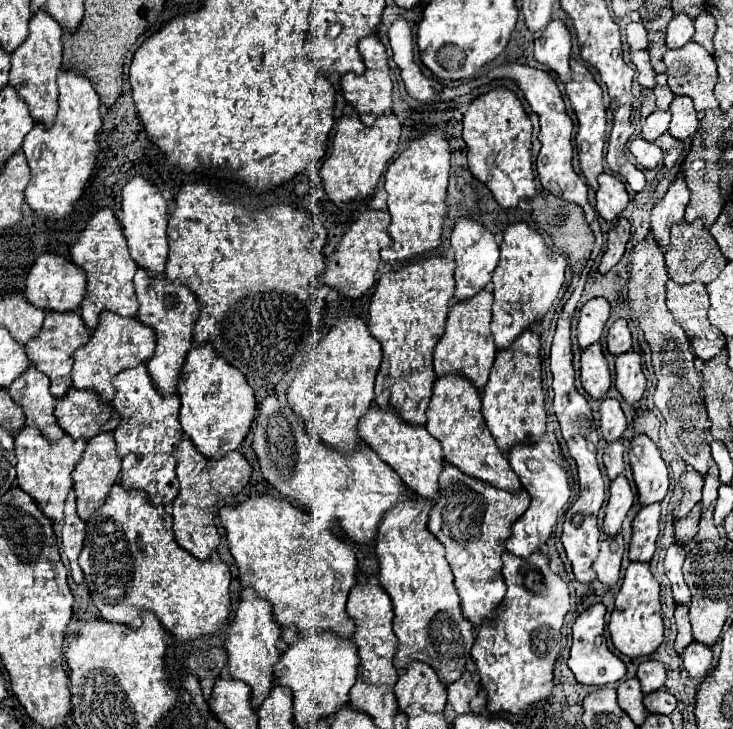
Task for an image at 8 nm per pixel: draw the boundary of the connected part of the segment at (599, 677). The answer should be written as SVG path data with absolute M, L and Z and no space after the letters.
M595 603L589 609L585 609L575 625L573 625L573 645L571 645L571 657L569 657L569 669L573 671L575 679L585 685L609 685L617 683L625 677L625 663L609 651L603 637L603 623L605 623L605 605Z

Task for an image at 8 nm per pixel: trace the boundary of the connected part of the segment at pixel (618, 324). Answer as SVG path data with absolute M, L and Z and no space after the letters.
M617 319L611 327L609 327L609 335L607 335L607 349L613 353L613 355L621 355L621 353L627 353L633 345L633 339L631 339L631 331L627 327L627 321L625 319Z

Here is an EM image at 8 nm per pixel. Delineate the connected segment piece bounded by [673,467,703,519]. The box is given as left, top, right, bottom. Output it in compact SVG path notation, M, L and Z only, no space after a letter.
M687 467L687 471L681 475L681 487L683 487L683 499L673 509L673 517L675 519L687 517L687 513L699 503L701 489L703 489L703 477L699 473L695 473L695 469Z

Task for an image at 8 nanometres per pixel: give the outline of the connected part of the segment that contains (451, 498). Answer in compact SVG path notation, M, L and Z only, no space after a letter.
M443 461L443 471L439 475L439 495L435 497L427 527L445 545L447 561L455 577L453 583L461 597L463 615L475 627L493 617L493 611L505 595L501 555L505 551L505 541L511 535L515 517L519 517L527 505L529 493L525 489L519 489L517 493L497 489L487 481L465 475L449 461Z

